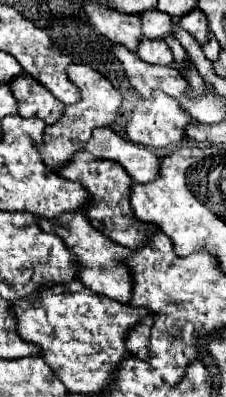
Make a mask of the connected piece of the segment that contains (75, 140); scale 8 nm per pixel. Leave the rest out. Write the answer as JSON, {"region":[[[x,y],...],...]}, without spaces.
{"region":[[[71,64],[67,68],[67,76],[79,88],[81,100],[65,106],[63,116],[55,124],[45,128],[43,144],[37,146],[37,150],[41,154],[41,160],[51,170],[61,168],[61,164],[65,164],[65,160],[69,160],[69,156],[73,156],[73,152],[83,150],[85,142],[91,136],[91,130],[97,128],[97,126],[109,126],[117,118],[117,112],[119,112],[119,106],[121,106],[121,94],[111,86],[111,82],[103,74],[93,70],[91,66]]]}

